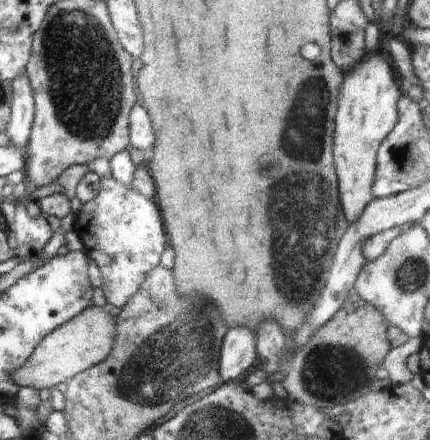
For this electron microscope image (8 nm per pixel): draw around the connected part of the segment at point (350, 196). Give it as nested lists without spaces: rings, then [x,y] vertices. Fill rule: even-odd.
[[[370,51],[365,57],[352,66],[352,70],[344,76],[340,88],[338,88],[338,112],[336,112],[336,132],[334,132],[334,166],[336,166],[337,180],[339,182],[340,198],[342,200],[342,210],[348,224],[358,220],[358,216],[364,212],[364,208],[370,204],[374,198],[372,196],[372,183],[374,182],[376,155],[378,147],[388,134],[396,121],[398,120],[398,100],[404,90],[404,87],[398,85],[395,80],[393,66],[388,63],[377,51]]]

